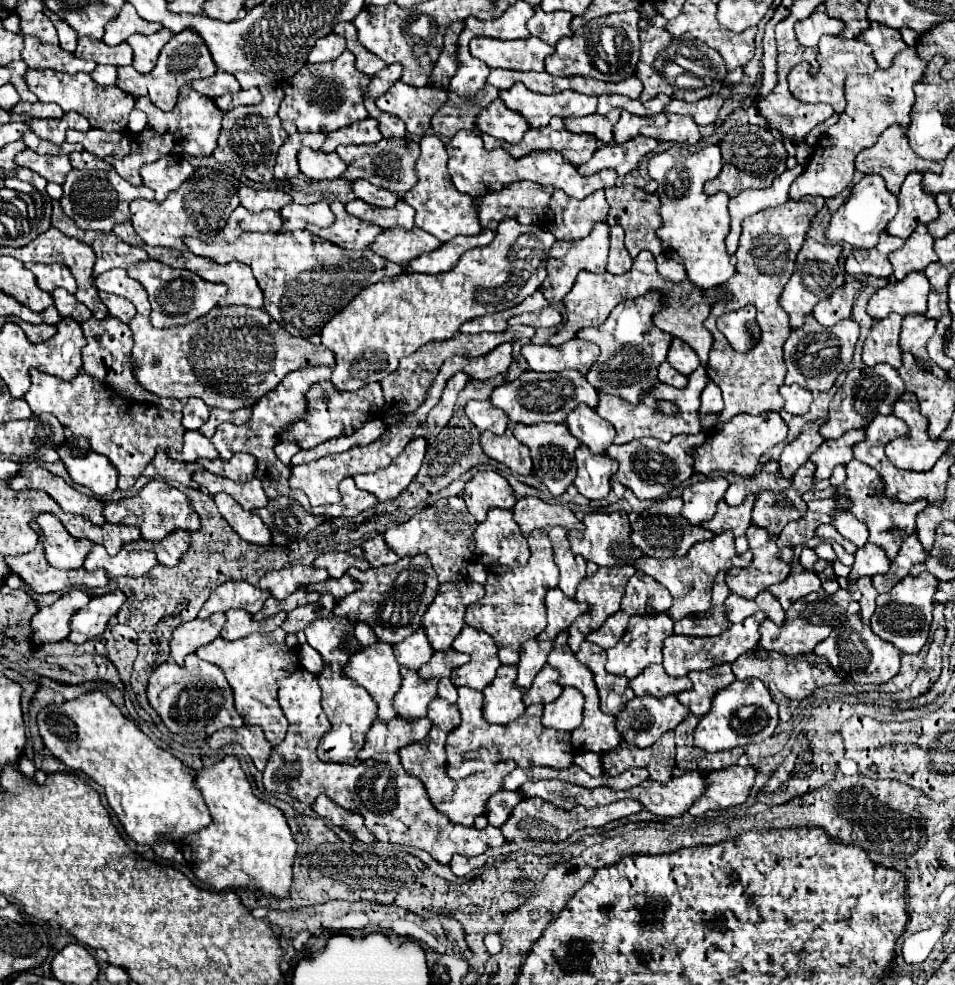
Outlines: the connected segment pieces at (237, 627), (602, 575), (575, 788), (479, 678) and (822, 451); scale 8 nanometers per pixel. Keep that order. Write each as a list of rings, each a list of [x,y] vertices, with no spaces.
[[[230,609],[226,611],[226,623],[220,631],[220,637],[228,641],[236,641],[236,639],[250,635],[252,631],[274,631],[274,627],[280,627],[284,619],[286,619],[284,611],[268,617],[266,621],[254,621],[250,613],[242,609]]]
[[[622,565],[622,567],[600,567],[594,577],[586,577],[580,587],[578,587],[578,593],[576,593],[576,601],[584,601],[588,603],[588,611],[586,615],[582,615],[570,629],[568,629],[568,645],[570,649],[576,653],[578,647],[582,645],[582,641],[586,639],[588,633],[592,633],[594,629],[598,629],[608,615],[612,615],[614,611],[618,611],[620,607],[620,599],[622,599],[622,593],[624,593],[624,587],[630,579],[630,575],[634,573],[636,569],[632,565]]]
[[[540,779],[540,781],[526,781],[520,791],[526,797],[542,797],[556,807],[570,809],[576,805],[594,807],[594,805],[606,805],[608,803],[608,787],[596,787],[586,789],[576,783],[558,781],[558,779]]]
[[[464,627],[462,635],[454,639],[452,649],[470,655],[470,663],[452,673],[452,683],[456,687],[466,685],[470,689],[482,691],[494,679],[496,669],[500,667],[498,647],[494,645],[492,637],[474,627]]]
[[[864,429],[862,431],[848,431],[846,435],[832,439],[832,441],[824,441],[816,453],[810,457],[810,461],[816,465],[816,473],[814,473],[814,483],[828,479],[832,469],[840,463],[850,463],[852,457],[852,445],[864,439]]]

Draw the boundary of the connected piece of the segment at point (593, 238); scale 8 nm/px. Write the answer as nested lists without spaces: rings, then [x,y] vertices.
[[[598,223],[594,231],[588,237],[576,241],[576,245],[562,259],[548,259],[546,263],[548,277],[544,279],[540,291],[550,303],[562,301],[564,295],[574,285],[574,279],[580,271],[604,273],[606,259],[608,259],[608,225]]]

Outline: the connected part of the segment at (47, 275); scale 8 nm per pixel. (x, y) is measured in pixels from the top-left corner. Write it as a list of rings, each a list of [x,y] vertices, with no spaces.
[[[26,263],[26,269],[30,269],[36,275],[36,283],[42,291],[52,293],[56,287],[64,287],[68,293],[76,293],[76,281],[70,275],[68,267],[62,267],[58,263],[54,265],[42,265],[42,263]]]

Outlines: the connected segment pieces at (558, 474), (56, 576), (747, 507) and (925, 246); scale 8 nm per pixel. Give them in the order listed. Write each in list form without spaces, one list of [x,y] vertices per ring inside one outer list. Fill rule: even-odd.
[[[536,423],[536,425],[514,425],[514,435],[520,443],[524,443],[534,461],[534,475],[540,477],[540,481],[548,487],[552,495],[562,495],[568,485],[572,485],[576,477],[576,463],[574,463],[574,451],[580,447],[578,439],[574,439],[564,423]]]
[[[38,541],[34,551],[20,555],[20,557],[8,557],[6,561],[8,561],[10,569],[32,587],[34,593],[68,591],[72,587],[96,589],[96,587],[106,587],[110,581],[110,577],[102,569],[96,569],[94,573],[84,571],[84,569],[80,569],[80,571],[54,569],[52,565],[48,565],[48,561],[44,557],[42,541]]]
[[[748,495],[744,499],[744,503],[738,507],[730,507],[730,505],[726,505],[726,501],[720,501],[716,515],[710,521],[702,523],[702,527],[706,527],[708,531],[714,531],[714,535],[724,533],[724,531],[732,531],[736,551],[744,553],[748,549],[746,529],[750,527],[750,511],[752,511],[754,501],[756,501],[754,495]]]
[[[918,225],[914,233],[906,239],[904,247],[890,253],[890,263],[894,267],[894,277],[904,279],[912,271],[924,271],[928,263],[938,261],[938,255],[932,249],[934,239],[928,235],[926,225]]]

